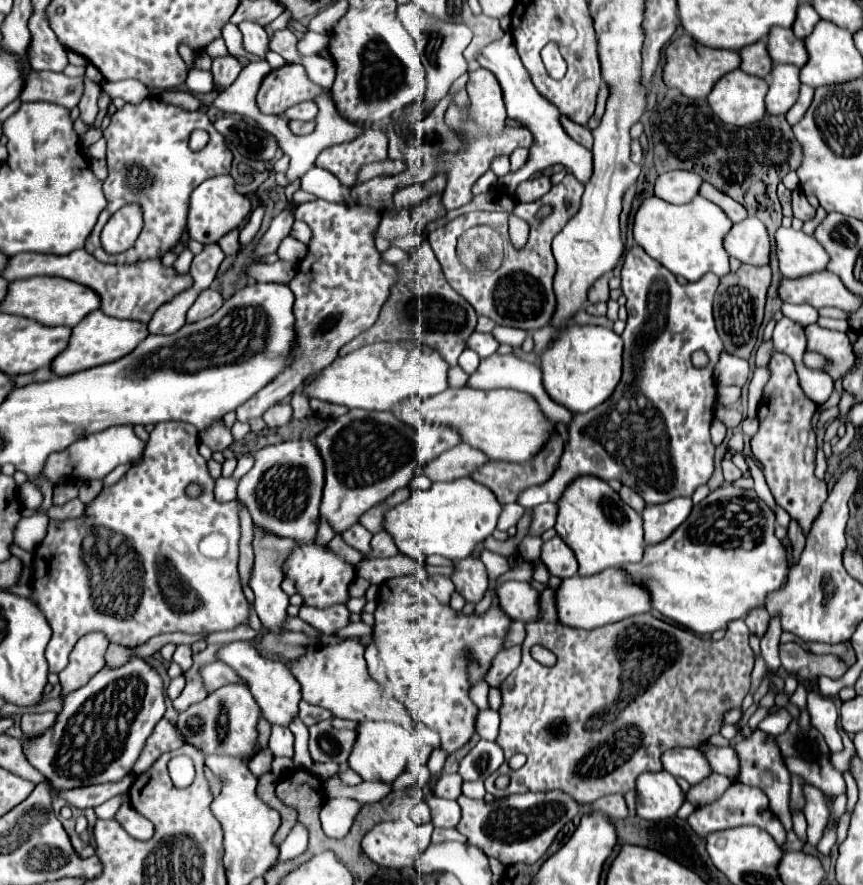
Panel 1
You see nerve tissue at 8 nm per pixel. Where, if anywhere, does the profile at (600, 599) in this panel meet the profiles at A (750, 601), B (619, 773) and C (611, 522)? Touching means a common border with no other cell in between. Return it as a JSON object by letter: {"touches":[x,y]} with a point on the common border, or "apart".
{"A":{"touches":[638,583]},"B":{"touches":[593,628]},"C":{"touches":[597,572]}}

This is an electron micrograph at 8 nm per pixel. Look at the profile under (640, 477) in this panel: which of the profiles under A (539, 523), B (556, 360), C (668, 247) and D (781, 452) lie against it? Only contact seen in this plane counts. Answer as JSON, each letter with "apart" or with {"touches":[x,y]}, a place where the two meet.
{"A":{"touches":[544,502]},"B":{"touches":[615,386]},"C":{"touches":[655,260]},"D":"apart"}

